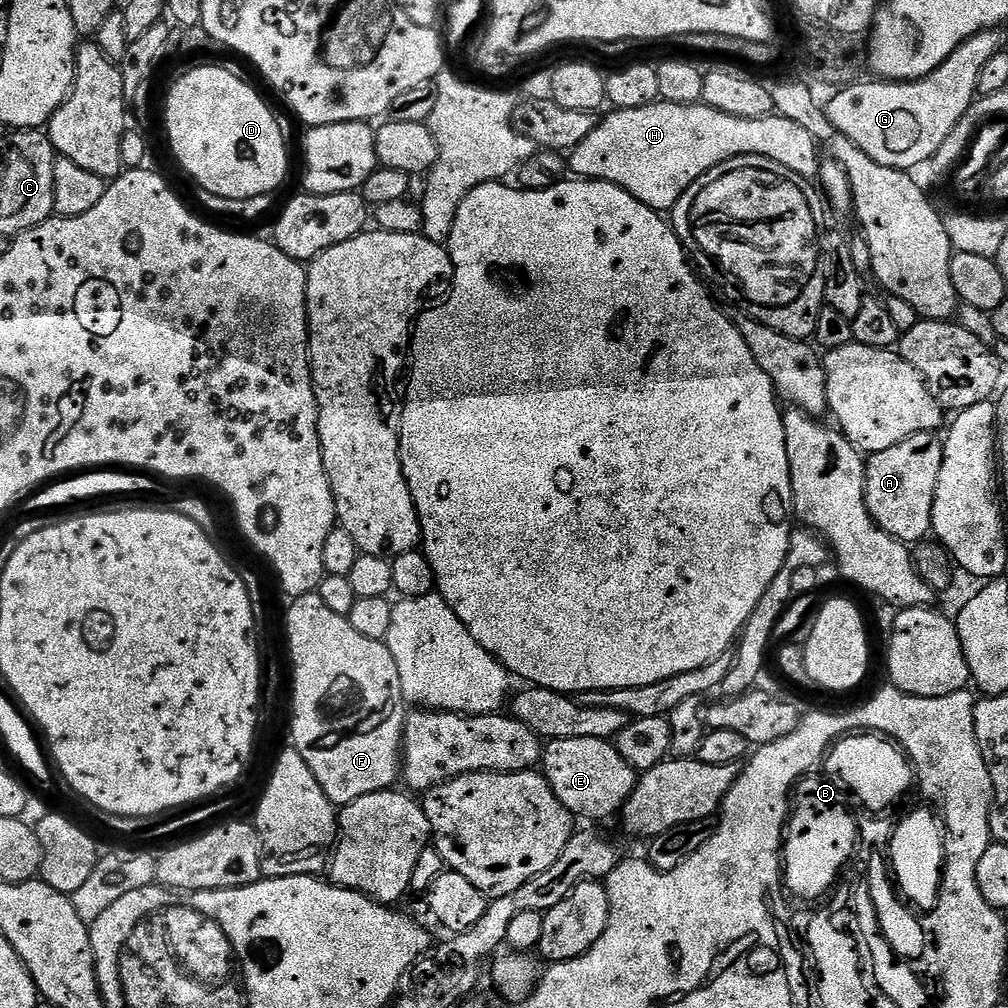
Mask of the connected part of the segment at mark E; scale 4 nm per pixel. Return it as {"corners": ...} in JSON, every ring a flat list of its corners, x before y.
{"corners":[[566,738,550,740,542,748,542,775,554,790,558,802,573,817,604,820,623,809,634,790,638,774,618,754,615,743,598,738]]}

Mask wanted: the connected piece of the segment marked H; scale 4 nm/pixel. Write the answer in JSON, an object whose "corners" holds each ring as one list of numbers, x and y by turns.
{"corners":[[657,102,634,110,617,108,609,113,582,138,577,148,571,149,571,175,610,182,661,214,671,213,678,198,682,198,702,174,739,156,765,156,782,166,792,164,794,174,802,178,817,179,808,172,808,140,812,135,785,116,773,114,760,120,734,118,734,114,722,114,722,110,714,110,703,102]]}

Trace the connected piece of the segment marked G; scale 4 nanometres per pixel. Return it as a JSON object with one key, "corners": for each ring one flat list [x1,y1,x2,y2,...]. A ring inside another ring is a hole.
{"corners":[[993,30,991,32,980,32,974,38,962,42,938,70,934,70,921,80,905,80,903,82,875,82,876,84,864,84,857,82,839,89,840,92,829,104,826,104,828,121,839,130,843,136,850,138,858,150,866,150,874,162,891,168,902,168,913,170,919,164,924,164,933,159,936,151,950,138,950,130,958,126,969,108,977,99,976,87,978,86,978,74,982,74,982,66,994,58,1005,47,1003,31]]}

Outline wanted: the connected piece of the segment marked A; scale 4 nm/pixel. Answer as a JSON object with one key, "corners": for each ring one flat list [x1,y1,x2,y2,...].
{"corners":[[919,432,890,446,890,450,867,457,864,501,869,516,882,531,909,546,921,543,932,532,934,494,938,490,938,474,942,474,943,457,944,442,936,432]]}

